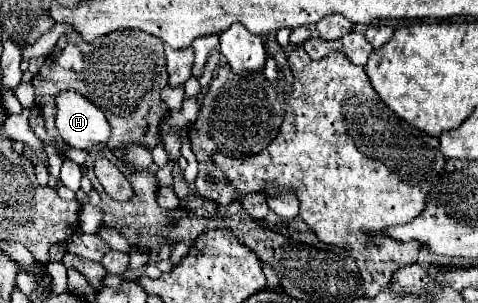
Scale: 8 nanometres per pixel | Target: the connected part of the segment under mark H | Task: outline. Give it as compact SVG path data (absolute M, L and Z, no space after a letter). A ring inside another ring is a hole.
M76 91L56 95L56 129L74 149L92 149L92 145L106 143L110 137L104 113Z

